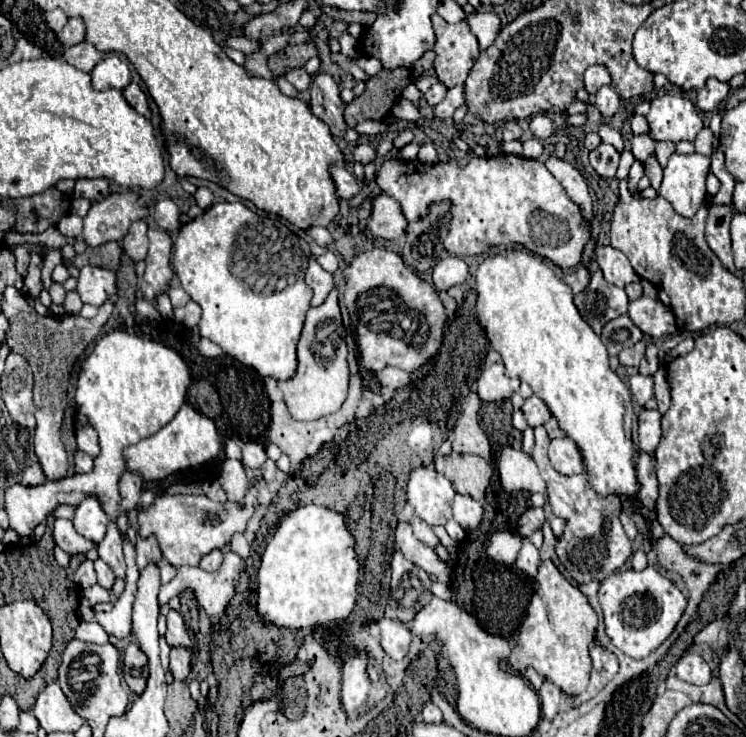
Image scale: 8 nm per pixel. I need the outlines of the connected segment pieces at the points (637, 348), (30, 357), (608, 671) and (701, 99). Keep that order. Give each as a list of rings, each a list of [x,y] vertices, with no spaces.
[[[642,341],[642,343],[636,343],[634,347],[628,347],[626,351],[622,351],[622,353],[618,355],[620,365],[638,367],[640,361],[642,361],[642,357],[644,357],[644,349],[646,349],[646,343],[644,343],[644,341]]]
[[[6,287],[2,297],[2,313],[10,323],[10,331],[6,333],[6,345],[10,353],[22,355],[34,373],[34,407],[36,407],[36,435],[34,435],[34,451],[40,461],[40,467],[48,481],[60,481],[68,471],[68,457],[64,445],[60,441],[60,425],[66,409],[66,387],[70,379],[70,371],[78,355],[88,347],[88,343],[98,335],[102,325],[112,315],[114,303],[106,301],[94,319],[82,319],[78,315],[68,317],[42,317],[38,315],[26,301],[26,297],[16,287]]]
[[[598,641],[592,643],[590,647],[590,655],[592,655],[592,675],[590,675],[590,685],[588,689],[582,693],[582,695],[576,695],[576,697],[566,697],[566,701],[574,707],[574,705],[580,705],[582,701],[588,701],[592,697],[598,695],[600,689],[604,689],[612,677],[618,673],[618,657],[608,651],[606,647],[602,647]]]
[[[710,79],[706,83],[706,87],[702,87],[698,91],[696,103],[698,103],[700,111],[714,111],[714,109],[718,109],[718,105],[726,99],[728,91],[730,91],[728,83],[722,83],[718,79]]]

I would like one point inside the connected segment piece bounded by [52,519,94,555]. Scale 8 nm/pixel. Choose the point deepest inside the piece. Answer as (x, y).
(65, 536)

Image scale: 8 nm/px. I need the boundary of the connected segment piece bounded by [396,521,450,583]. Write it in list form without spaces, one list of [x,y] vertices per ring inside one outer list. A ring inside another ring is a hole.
[[[400,521],[396,527],[396,547],[410,563],[414,563],[416,567],[422,567],[428,575],[434,575],[442,583],[450,581],[450,567],[438,559],[434,549],[422,545],[414,537],[410,523],[406,521]]]

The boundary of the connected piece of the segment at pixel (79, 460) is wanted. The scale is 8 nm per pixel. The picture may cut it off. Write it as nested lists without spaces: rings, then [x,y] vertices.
[[[78,451],[76,455],[74,455],[74,469],[76,469],[76,473],[88,473],[88,471],[92,471],[92,457],[90,455],[86,455],[86,453],[82,453],[82,451]]]

